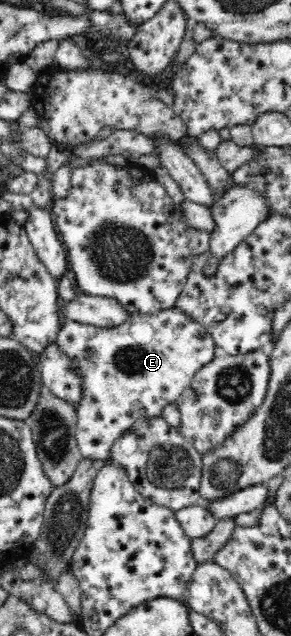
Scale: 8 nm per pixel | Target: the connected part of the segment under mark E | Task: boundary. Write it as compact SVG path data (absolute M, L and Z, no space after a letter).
M174 307L164 312L150 314L150 316L129 316L122 324L114 328L102 328L80 323L63 323L58 334L56 334L54 343L56 343L58 349L64 353L64 357L72 361L74 371L78 373L78 377L80 377L80 381L82 381L82 384L80 384L80 387L82 387L82 398L78 400L78 404L76 405L78 414L76 431L77 444L80 448L80 453L82 453L84 457L94 460L96 463L109 458L116 439L120 438L125 432L128 432L134 423L142 419L160 417L165 406L176 403L182 392L190 386L198 368L206 366L206 364L212 360L215 347L214 342L212 342L212 337L210 337L210 333L206 331L206 328L198 323L194 323L192 317L188 317L186 314L179 312L179 310L175 310Z

